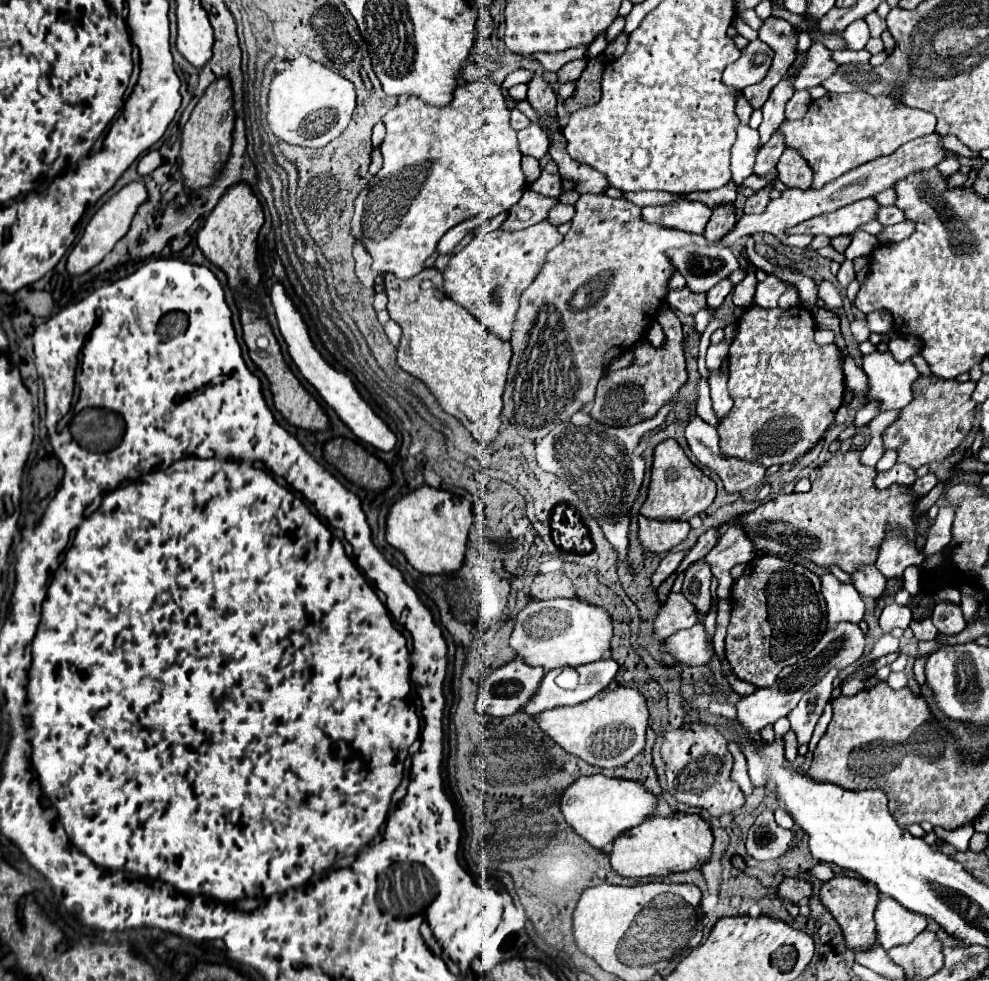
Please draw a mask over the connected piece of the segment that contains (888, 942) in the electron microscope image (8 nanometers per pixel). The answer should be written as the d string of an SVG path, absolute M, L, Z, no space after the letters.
M886 897L878 903L874 919L876 919L878 943L884 949L910 943L928 925L928 919L924 919L924 915L916 915L906 907L900 907L900 903L896 903L896 899L892 897Z

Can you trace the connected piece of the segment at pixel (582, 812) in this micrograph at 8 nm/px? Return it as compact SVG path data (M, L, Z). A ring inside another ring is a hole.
M592 775L592 777L580 777L564 791L562 813L580 837L584 837L596 849L610 853L612 843L618 835L630 831L632 827L640 825L642 819L650 819L654 815L656 803L658 797L650 789L646 789L642 781Z

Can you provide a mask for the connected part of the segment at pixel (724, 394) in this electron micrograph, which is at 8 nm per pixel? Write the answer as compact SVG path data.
M710 373L710 397L712 397L712 405L714 405L714 413L716 413L718 421L722 421L728 415L728 411L732 409L732 399L728 395L726 381L728 381L728 377L724 373L720 373L720 375Z

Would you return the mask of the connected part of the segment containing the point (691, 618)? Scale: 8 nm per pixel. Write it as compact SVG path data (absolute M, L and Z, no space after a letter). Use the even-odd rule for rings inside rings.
M670 593L654 623L654 631L656 637L664 639L680 629L692 627L698 621L700 621L700 613L696 611L696 607L692 607L692 603L688 603L688 599L684 599L682 593Z

